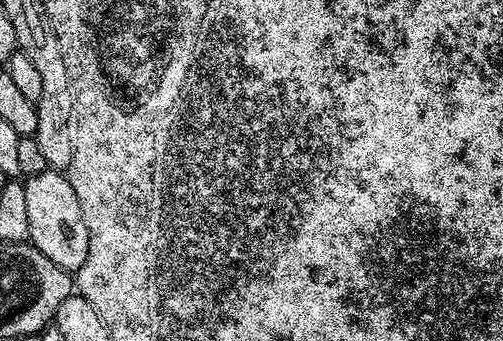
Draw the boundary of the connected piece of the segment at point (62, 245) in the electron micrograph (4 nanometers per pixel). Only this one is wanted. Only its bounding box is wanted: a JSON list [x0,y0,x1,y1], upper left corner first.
[24,168,89,271]

